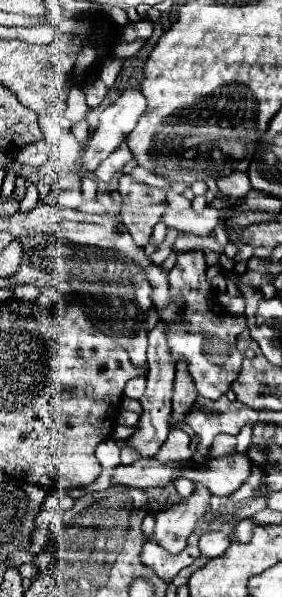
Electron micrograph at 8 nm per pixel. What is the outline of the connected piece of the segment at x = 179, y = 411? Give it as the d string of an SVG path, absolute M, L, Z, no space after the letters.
M178 362L176 367L175 379L174 379L174 392L172 396L172 416L170 416L170 424L174 422L182 422L186 412L192 408L198 392L196 392L196 386L192 379L192 376L188 376L188 368L184 362Z

